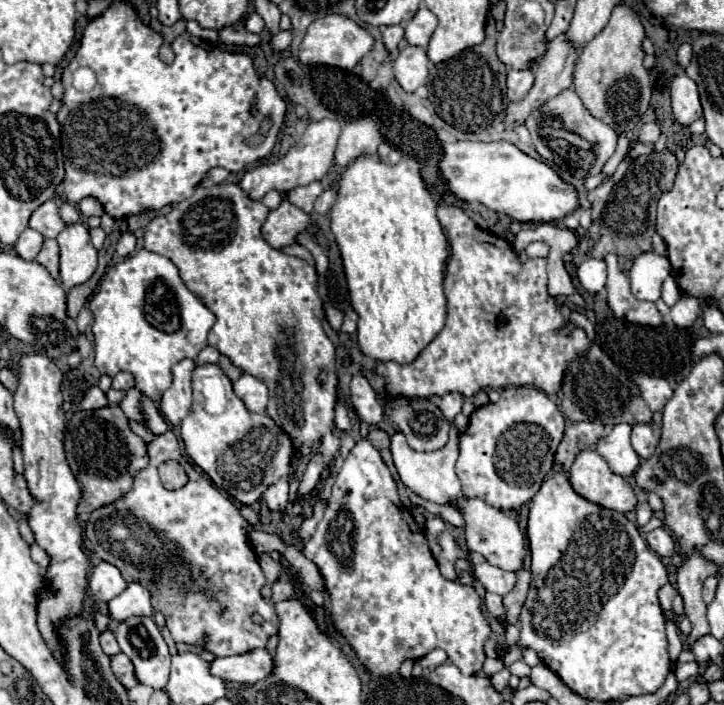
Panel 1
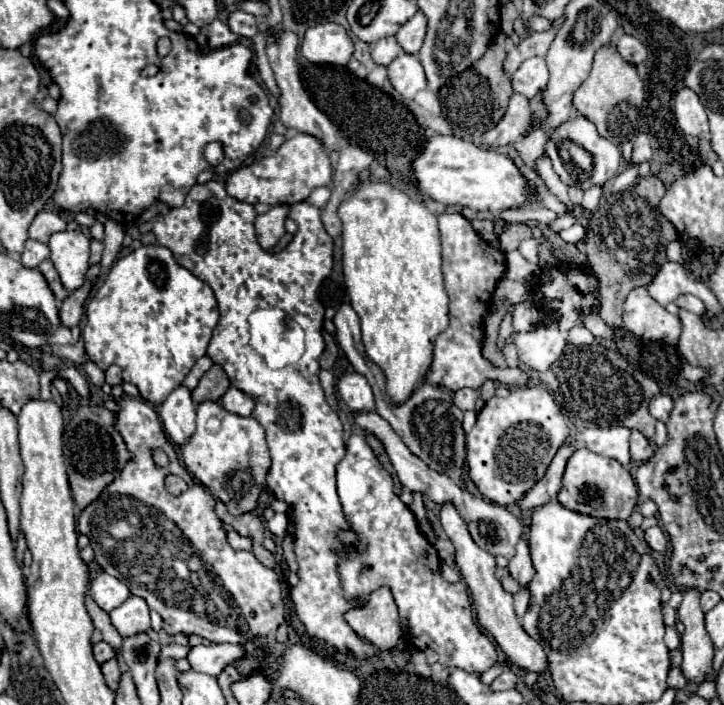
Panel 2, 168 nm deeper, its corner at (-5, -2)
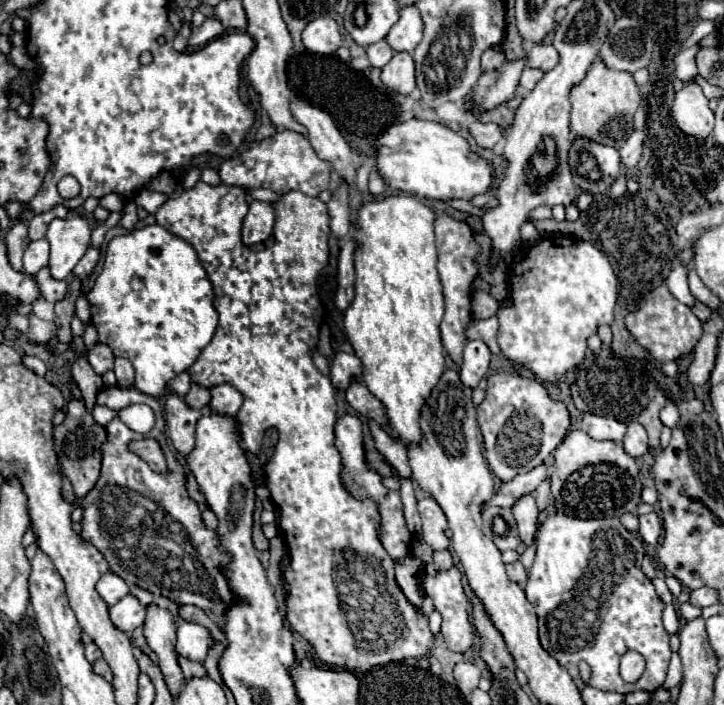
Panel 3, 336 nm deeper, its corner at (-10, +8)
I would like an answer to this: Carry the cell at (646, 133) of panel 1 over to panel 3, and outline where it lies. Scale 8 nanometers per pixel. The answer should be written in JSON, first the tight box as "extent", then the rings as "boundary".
{"extent":[619,130,643,168],"boundary":[[[635,130],[629,140],[623,144],[623,148],[619,150],[619,156],[621,156],[621,164],[625,168],[633,168],[639,158],[641,158],[641,152],[643,152],[643,132]]]}

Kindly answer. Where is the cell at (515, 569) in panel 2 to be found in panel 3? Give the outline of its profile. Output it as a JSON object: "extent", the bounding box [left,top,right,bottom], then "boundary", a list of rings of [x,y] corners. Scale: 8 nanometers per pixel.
{"extent":[511,494,539,544],"boundary":[[[525,494],[513,504],[511,510],[513,510],[513,516],[517,520],[521,540],[525,544],[531,544],[535,530],[537,530],[537,522],[539,522],[539,508],[535,504],[535,498],[531,494]]]}

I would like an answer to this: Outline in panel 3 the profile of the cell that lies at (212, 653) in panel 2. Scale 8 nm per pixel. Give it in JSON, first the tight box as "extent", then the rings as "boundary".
{"extent":[175,622,211,662],"boundary":[[[191,622],[177,624],[175,650],[179,656],[203,662],[203,656],[207,656],[207,644],[211,644],[211,636],[203,626]]]}

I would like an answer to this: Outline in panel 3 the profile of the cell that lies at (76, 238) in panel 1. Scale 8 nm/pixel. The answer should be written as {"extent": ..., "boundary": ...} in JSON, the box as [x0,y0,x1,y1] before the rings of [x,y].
{"extent":[45,216,91,280],"boundary":[[[71,216],[65,220],[51,220],[47,226],[45,238],[51,244],[51,258],[49,270],[55,280],[65,280],[81,256],[89,248],[91,230],[85,218]]]}

